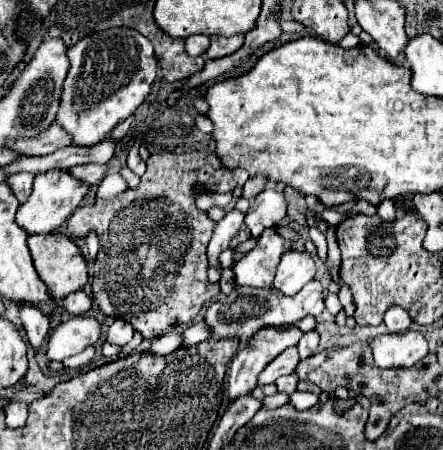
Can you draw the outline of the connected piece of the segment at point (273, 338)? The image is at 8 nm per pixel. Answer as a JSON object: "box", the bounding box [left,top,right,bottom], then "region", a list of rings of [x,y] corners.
{"box":[227,326,303,400],"region":[[[267,326],[265,330],[259,330],[249,340],[249,346],[239,350],[231,362],[231,370],[227,376],[229,398],[235,400],[239,396],[251,394],[251,390],[257,386],[257,376],[261,374],[261,370],[287,348],[297,346],[301,334],[303,332],[297,326]]]}

